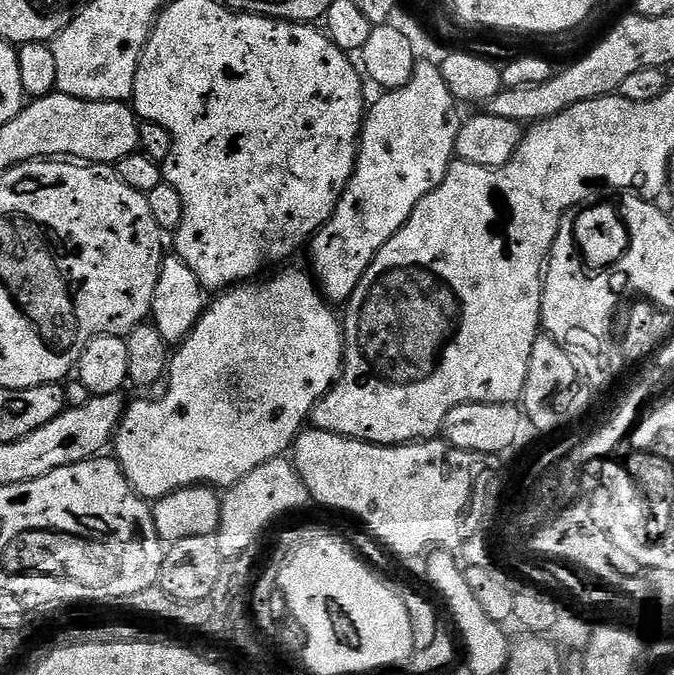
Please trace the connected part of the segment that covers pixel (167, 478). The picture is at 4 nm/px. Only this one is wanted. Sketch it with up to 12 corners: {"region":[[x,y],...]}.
{"region":[[307,271],[221,291],[124,409],[149,502],[281,459],[344,369]]}

